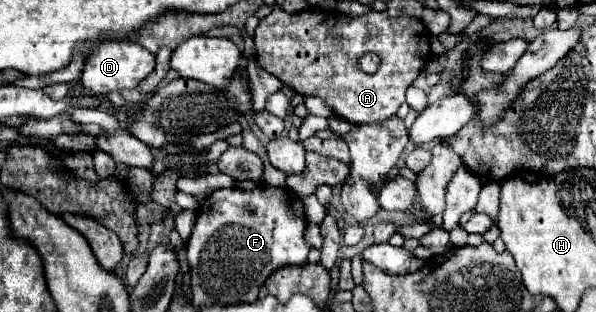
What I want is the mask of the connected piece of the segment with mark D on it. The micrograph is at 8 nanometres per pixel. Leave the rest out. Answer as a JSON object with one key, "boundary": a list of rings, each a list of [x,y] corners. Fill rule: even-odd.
{"boundary":[[[102,42],[86,56],[80,80],[82,86],[96,96],[120,92],[124,88],[130,90],[136,88],[154,70],[154,64],[156,64],[154,54],[136,42]]]}

